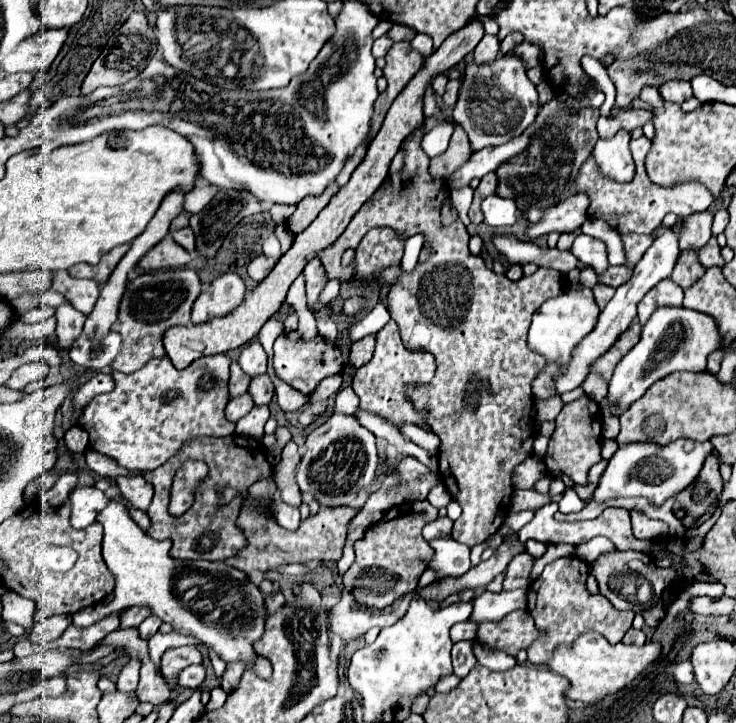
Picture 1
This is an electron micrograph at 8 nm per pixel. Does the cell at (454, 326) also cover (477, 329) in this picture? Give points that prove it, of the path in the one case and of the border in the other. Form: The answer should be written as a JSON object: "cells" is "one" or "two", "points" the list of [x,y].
{"cells":"one","points":[[467,326]]}

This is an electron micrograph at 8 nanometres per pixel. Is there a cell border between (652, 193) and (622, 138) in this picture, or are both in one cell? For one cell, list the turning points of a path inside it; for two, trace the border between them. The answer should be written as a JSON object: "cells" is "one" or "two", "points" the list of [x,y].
{"cells":"two","points":[[614,181],[628,183],[634,179],[636,173],[636,165],[634,162],[634,157],[632,156],[632,151],[630,150],[631,139]]}

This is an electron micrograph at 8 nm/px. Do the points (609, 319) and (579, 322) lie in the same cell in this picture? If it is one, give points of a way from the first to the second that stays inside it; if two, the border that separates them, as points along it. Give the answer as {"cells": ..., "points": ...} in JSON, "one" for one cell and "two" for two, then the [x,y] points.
{"cells":"two","points":[[562,368],[568,367],[568,364],[571,364],[575,349],[594,330],[601,312]]}

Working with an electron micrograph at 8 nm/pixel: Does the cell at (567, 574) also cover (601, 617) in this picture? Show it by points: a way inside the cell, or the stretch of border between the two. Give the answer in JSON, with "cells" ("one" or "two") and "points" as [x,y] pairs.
{"cells":"one","points":[[587,604]]}

